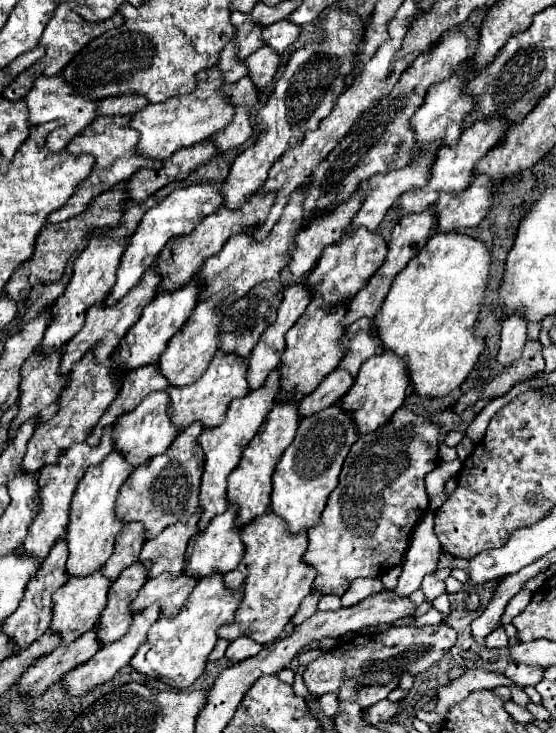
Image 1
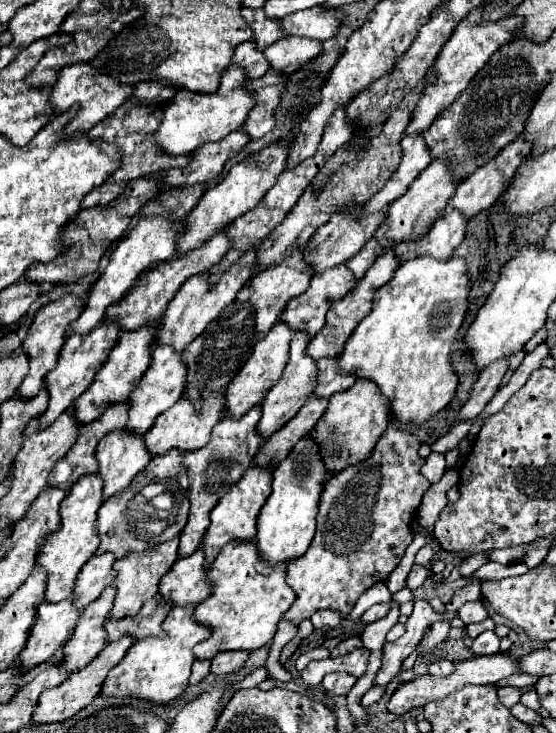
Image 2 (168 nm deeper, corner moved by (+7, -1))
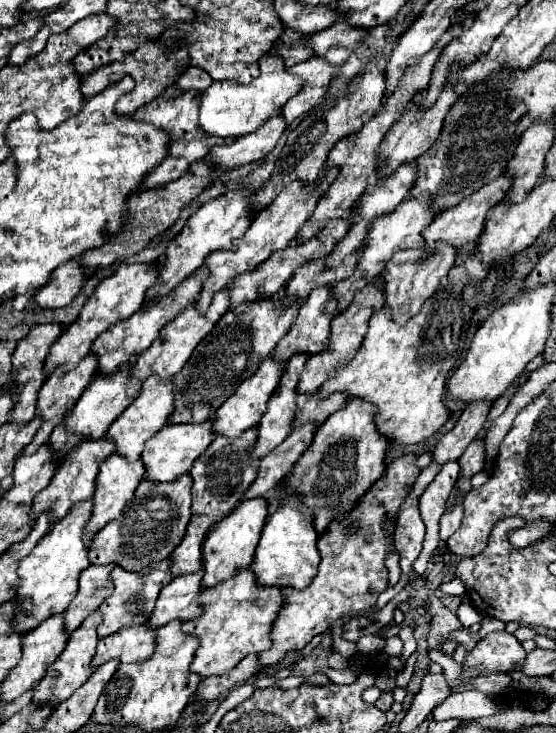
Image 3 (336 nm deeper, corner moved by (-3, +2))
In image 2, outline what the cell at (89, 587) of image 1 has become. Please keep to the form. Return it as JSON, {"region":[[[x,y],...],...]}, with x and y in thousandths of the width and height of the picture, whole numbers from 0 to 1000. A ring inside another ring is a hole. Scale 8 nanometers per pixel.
{"region":[[[128,814],[106,823],[74,823],[49,880],[34,891],[31,902],[38,902],[45,913],[59,913],[99,896],[99,891],[106,891],[131,866],[142,839],[146,834],[131,828]]]}

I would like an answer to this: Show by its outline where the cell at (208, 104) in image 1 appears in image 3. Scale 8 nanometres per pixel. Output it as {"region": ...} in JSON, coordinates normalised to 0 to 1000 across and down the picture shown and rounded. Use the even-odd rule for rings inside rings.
{"region":[[[473,76],[466,82],[466,106],[459,106],[444,117],[430,117],[419,112],[383,112],[362,128],[362,147],[358,147],[358,175],[379,186],[397,188],[430,188],[437,183],[459,180],[480,161],[502,153],[502,147],[538,126],[545,106],[520,104],[513,98],[509,85],[495,76]]]}

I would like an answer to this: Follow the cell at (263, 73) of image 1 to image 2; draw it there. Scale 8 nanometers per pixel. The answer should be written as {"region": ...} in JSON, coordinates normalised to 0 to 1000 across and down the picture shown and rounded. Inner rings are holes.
{"region":[[[509,50],[484,61],[473,72],[495,97],[520,102],[577,75],[581,64],[577,56],[556,56],[552,50]]]}

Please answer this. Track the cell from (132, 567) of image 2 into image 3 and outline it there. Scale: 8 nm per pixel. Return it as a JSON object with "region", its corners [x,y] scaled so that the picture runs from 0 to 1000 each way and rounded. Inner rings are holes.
{"region":[[[308,761],[293,764],[293,767],[279,767],[268,772],[268,778],[254,778],[254,780],[232,780],[221,778],[218,772],[207,772],[200,780],[203,789],[203,810],[178,827],[178,835],[185,840],[185,849],[178,851],[178,868],[192,868],[203,865],[207,859],[221,857],[221,854],[246,854],[268,846],[279,819],[286,813],[286,805],[293,802],[293,797],[308,794],[311,783],[308,783]]]}

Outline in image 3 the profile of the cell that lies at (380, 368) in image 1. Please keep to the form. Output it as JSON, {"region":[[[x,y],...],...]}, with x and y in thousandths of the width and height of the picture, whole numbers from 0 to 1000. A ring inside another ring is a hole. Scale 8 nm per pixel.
{"region":[[[631,543],[621,557],[595,565],[567,589],[559,608],[545,617],[523,649],[516,649],[516,674],[541,674],[545,685],[567,701],[567,723],[581,729],[599,707],[617,707],[631,690],[638,690],[638,679],[674,658],[692,641],[696,622],[696,598],[682,592],[674,584],[678,554]]]}

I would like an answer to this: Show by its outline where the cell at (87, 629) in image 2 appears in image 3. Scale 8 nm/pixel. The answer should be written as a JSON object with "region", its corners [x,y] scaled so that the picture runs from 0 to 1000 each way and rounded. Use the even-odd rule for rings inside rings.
{"region":[[[167,835],[164,840],[156,840],[149,846],[149,851],[131,859],[124,865],[124,876],[121,876],[121,884],[113,887],[113,892],[95,903],[95,909],[85,911],[85,920],[81,925],[63,936],[63,947],[59,947],[59,958],[113,958],[121,955],[146,933],[153,933],[160,928],[160,922],[167,920],[167,909],[164,909],[164,900],[171,895],[171,881],[178,876],[178,868],[174,868],[174,854],[182,849],[182,838],[178,835]]]}

